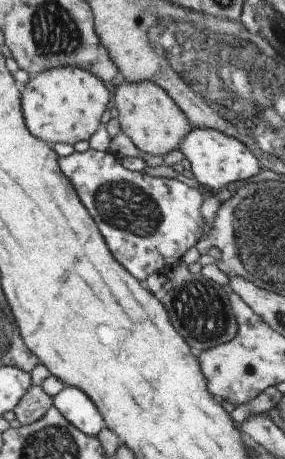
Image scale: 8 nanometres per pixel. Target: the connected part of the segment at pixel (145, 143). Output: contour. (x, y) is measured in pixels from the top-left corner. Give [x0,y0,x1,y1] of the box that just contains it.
[114,81,192,156]

